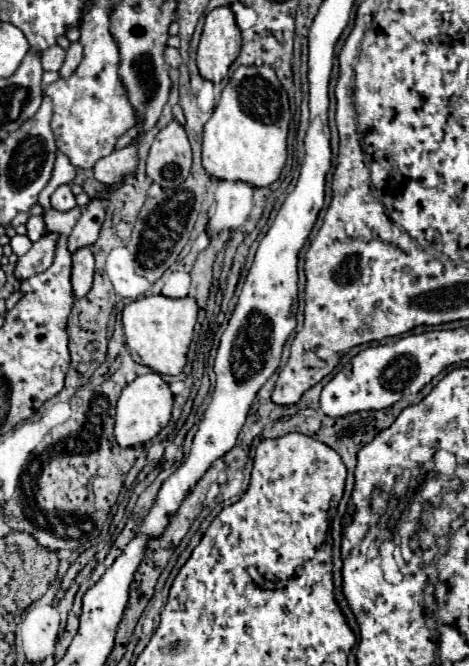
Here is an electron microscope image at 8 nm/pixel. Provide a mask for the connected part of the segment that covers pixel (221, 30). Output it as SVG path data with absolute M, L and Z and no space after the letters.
M228 6L216 8L206 16L202 38L198 44L198 70L204 80L214 84L226 78L230 64L240 52L240 30Z

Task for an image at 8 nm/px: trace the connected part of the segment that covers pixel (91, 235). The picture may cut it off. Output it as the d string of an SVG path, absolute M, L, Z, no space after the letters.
M94 198L86 208L82 208L82 216L76 222L72 234L68 236L70 254L84 246L92 246L98 240L102 222L104 222L104 208L102 208L102 202Z

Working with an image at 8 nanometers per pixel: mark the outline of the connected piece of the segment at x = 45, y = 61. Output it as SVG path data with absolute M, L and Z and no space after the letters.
M60 46L48 48L48 50L42 54L42 68L44 68L44 70L54 70L54 72L58 72L58 70L62 68L62 64L64 64L64 56L66 56L66 52L64 52Z

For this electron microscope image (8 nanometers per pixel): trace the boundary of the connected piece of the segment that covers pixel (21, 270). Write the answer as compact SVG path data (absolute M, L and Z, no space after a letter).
M48 232L38 242L34 242L32 248L28 250L28 254L18 258L16 272L14 272L16 278L26 280L26 278L32 278L32 276L44 272L46 268L50 268L52 262L54 262L56 244L58 244L58 234L56 232Z

